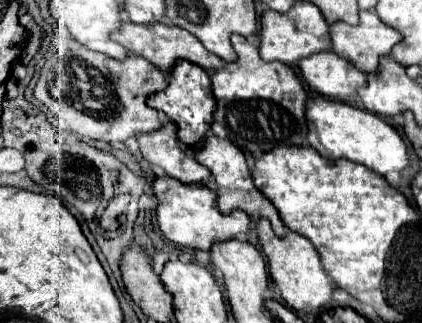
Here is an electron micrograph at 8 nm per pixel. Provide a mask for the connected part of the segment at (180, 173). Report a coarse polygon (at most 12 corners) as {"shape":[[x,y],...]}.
{"shape":[[175,122],[137,136],[143,158],[183,184],[211,172],[179,146]]}

